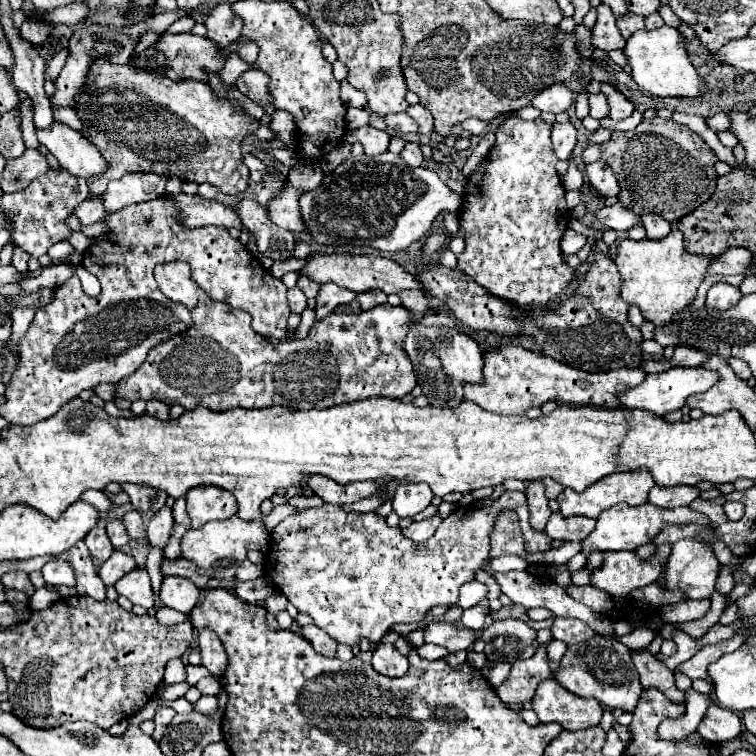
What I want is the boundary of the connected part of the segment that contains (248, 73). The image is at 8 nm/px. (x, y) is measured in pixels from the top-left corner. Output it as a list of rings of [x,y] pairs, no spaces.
[[[246,70],[238,82],[236,88],[250,98],[252,102],[260,104],[264,108],[264,114],[274,114],[274,104],[272,104],[272,96],[268,94],[268,76],[260,70]]]

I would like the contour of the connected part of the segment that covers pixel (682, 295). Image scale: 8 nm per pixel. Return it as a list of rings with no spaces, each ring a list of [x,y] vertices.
[[[672,230],[668,236],[654,240],[620,240],[614,256],[614,264],[622,278],[620,298],[624,298],[626,304],[636,304],[644,320],[652,322],[654,326],[664,326],[678,310],[694,302],[696,290],[704,280],[704,272],[708,270],[710,262],[712,258],[708,256],[692,256],[684,252],[684,238],[680,230]]]

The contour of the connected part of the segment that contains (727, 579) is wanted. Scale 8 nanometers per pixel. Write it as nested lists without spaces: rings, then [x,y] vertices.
[[[722,566],[720,568],[720,574],[718,574],[718,580],[716,580],[716,590],[724,596],[728,596],[734,588],[734,578],[732,578],[732,570],[728,566]]]

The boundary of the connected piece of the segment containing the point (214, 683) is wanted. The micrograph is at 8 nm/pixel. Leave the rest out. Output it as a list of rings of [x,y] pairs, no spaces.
[[[210,676],[210,678],[202,678],[196,688],[202,692],[202,694],[220,694],[222,686],[220,686],[220,678],[216,676]]]

